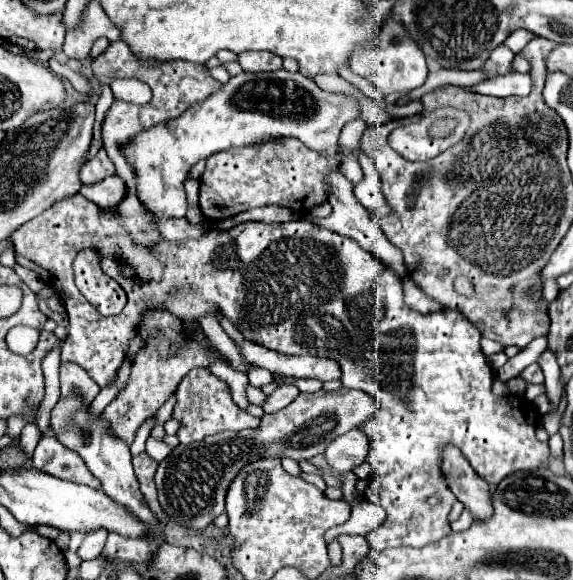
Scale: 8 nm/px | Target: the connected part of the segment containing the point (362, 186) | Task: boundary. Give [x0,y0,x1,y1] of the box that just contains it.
[355,152,389,216]

